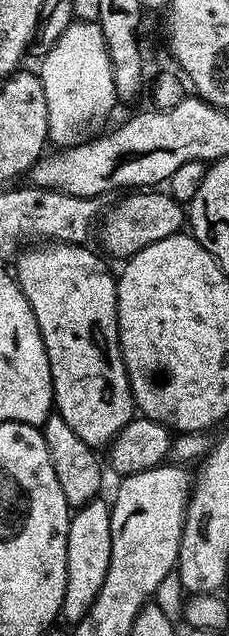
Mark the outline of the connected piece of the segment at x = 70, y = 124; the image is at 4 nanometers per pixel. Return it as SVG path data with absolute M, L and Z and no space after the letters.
M74 20L72 25L59 35L59 43L51 47L44 57L40 58L39 76L41 86L47 96L47 123L49 124L49 141L57 147L76 145L82 140L84 131L88 125L96 123L100 117L105 117L113 109L113 104L118 104L119 98L115 91L115 79L111 59L107 51L107 43L103 37L101 26L96 21Z

